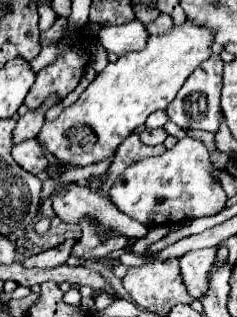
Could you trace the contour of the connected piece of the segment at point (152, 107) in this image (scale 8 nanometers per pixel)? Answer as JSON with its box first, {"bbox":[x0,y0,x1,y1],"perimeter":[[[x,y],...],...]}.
{"bbox":[37,20,213,166],"perimeter":[[[189,20],[183,26],[175,26],[169,34],[149,36],[145,50],[129,52],[121,56],[117,62],[107,64],[107,68],[97,74],[97,78],[87,86],[87,90],[77,98],[75,104],[71,104],[69,108],[63,108],[57,120],[53,122],[45,120],[37,138],[41,138],[45,148],[67,166],[89,166],[105,158],[111,158],[117,152],[119,144],[129,134],[133,134],[135,128],[145,124],[151,112],[167,108],[167,104],[175,98],[175,94],[179,92],[183,82],[189,78],[189,74],[193,74],[193,70],[211,56],[211,50],[209,50],[211,42],[213,42],[213,34],[207,28],[199,28],[191,24]]]}

